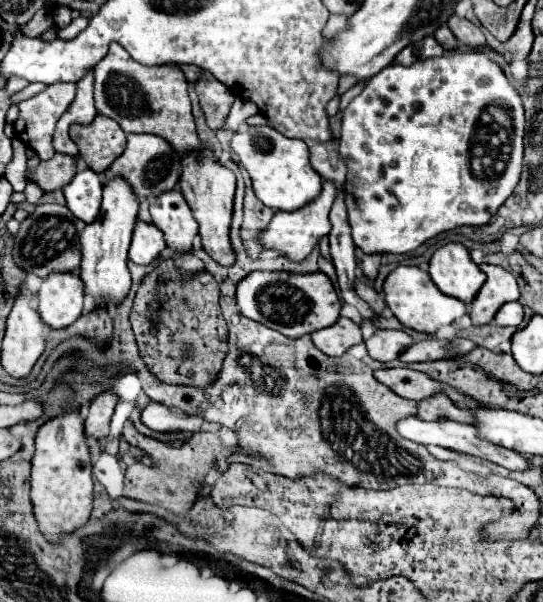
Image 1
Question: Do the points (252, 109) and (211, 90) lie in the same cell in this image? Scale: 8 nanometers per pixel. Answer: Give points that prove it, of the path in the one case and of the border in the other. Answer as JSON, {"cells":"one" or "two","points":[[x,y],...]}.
{"cells":"two","points":[[223,130],[223,127],[225,127],[225,120],[227,119],[231,111],[231,108],[236,100],[236,97]]}

